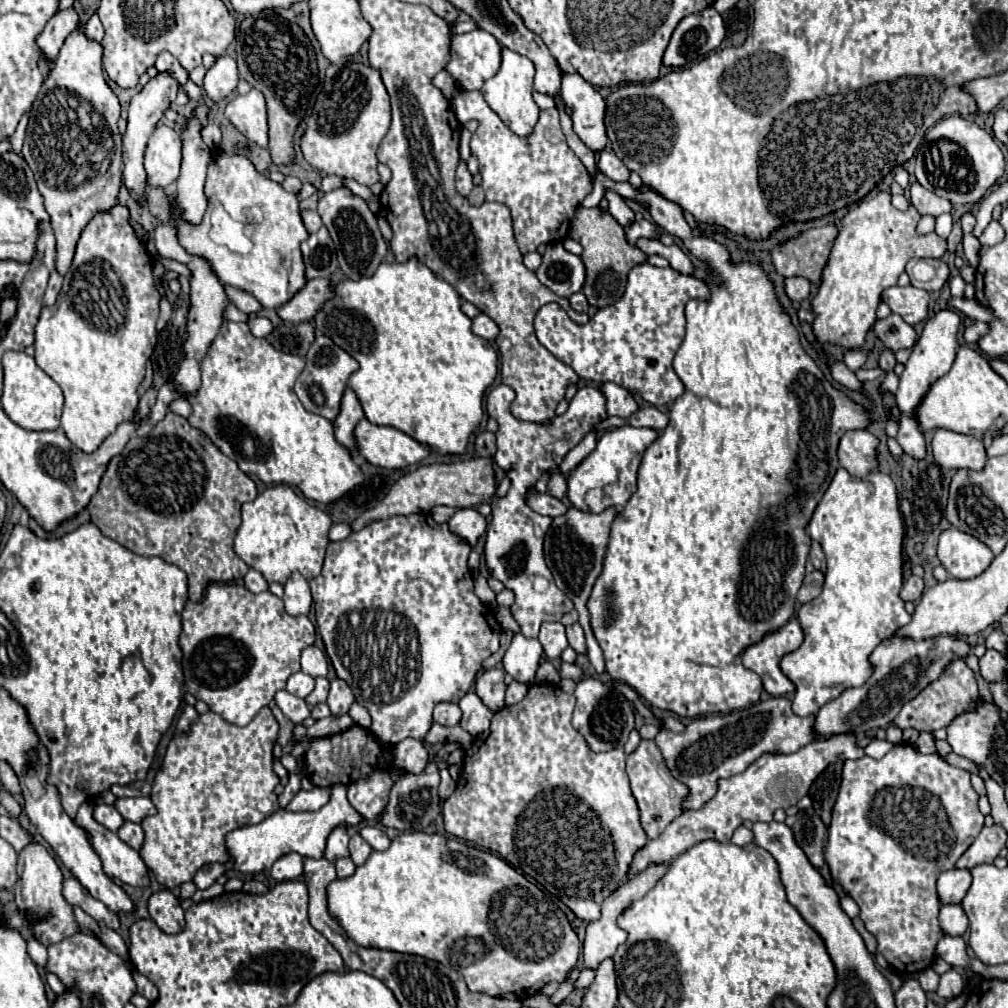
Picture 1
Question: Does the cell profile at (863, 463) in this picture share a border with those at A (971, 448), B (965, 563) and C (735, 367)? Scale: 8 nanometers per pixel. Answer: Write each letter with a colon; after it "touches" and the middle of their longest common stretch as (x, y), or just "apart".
A: apart
B: apart
C: touches (840, 438)

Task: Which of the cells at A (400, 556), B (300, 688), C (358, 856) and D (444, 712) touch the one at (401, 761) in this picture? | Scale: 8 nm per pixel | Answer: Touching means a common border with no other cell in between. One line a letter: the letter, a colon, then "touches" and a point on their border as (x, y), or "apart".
A: touches (406, 738)
B: apart
C: apart
D: apart

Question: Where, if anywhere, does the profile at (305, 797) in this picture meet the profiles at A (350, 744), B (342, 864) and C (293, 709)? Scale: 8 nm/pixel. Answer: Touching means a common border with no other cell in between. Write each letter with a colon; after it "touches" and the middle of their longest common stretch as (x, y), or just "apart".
A: touches (323, 786)
B: apart
C: apart

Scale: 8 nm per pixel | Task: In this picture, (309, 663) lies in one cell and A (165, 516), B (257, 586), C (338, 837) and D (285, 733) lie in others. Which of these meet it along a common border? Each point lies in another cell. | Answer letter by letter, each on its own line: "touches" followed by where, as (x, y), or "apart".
A: apart
B: apart
C: apart
D: apart

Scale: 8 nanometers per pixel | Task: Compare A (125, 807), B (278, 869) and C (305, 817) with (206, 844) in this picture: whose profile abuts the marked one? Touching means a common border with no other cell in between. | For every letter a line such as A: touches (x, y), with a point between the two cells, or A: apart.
A: touches (154, 806)
B: apart
C: touches (226, 847)

